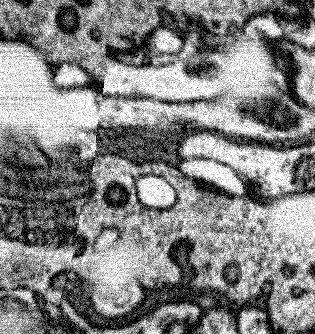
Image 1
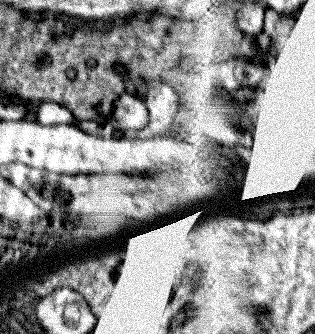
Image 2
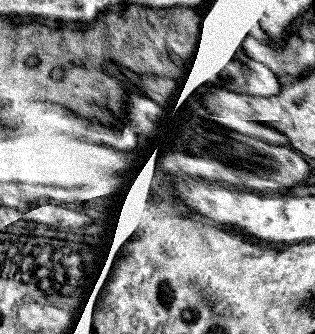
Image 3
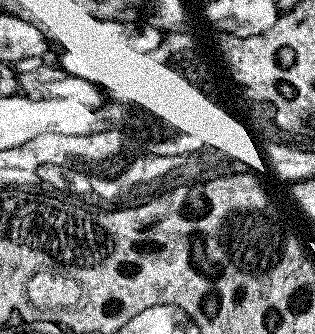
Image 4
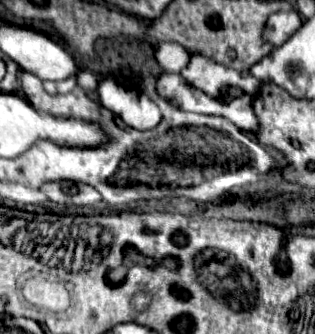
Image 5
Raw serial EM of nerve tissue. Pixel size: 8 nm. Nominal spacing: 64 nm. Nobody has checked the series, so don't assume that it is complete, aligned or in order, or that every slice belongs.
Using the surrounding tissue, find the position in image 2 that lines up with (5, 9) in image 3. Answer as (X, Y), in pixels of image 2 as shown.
(28, 7)

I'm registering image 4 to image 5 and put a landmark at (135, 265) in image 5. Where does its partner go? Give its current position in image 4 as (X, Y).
(149, 255)

